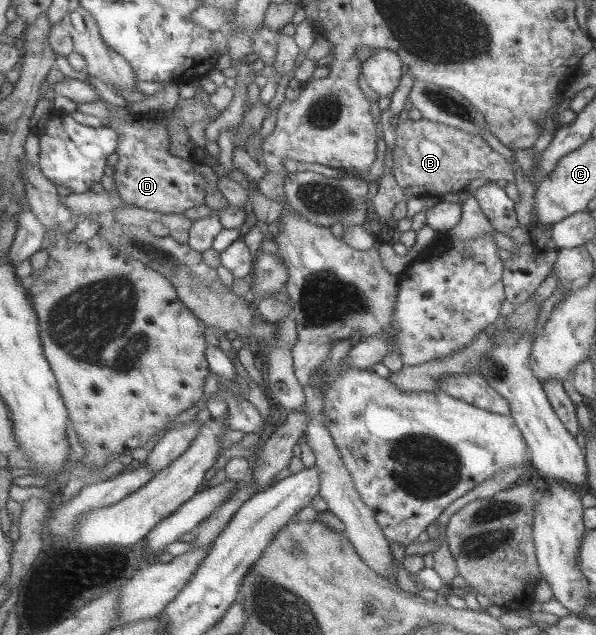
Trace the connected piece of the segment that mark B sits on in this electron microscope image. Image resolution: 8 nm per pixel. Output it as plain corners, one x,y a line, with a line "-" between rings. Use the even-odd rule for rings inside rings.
407,117
406,120
399,122
396,132
398,138
393,149
393,171
406,193
406,199
415,196
440,199
444,193
465,190
471,179
479,177
490,182
506,183
511,183
515,179
514,165
493,150
485,140
467,130
423,117
420,120

